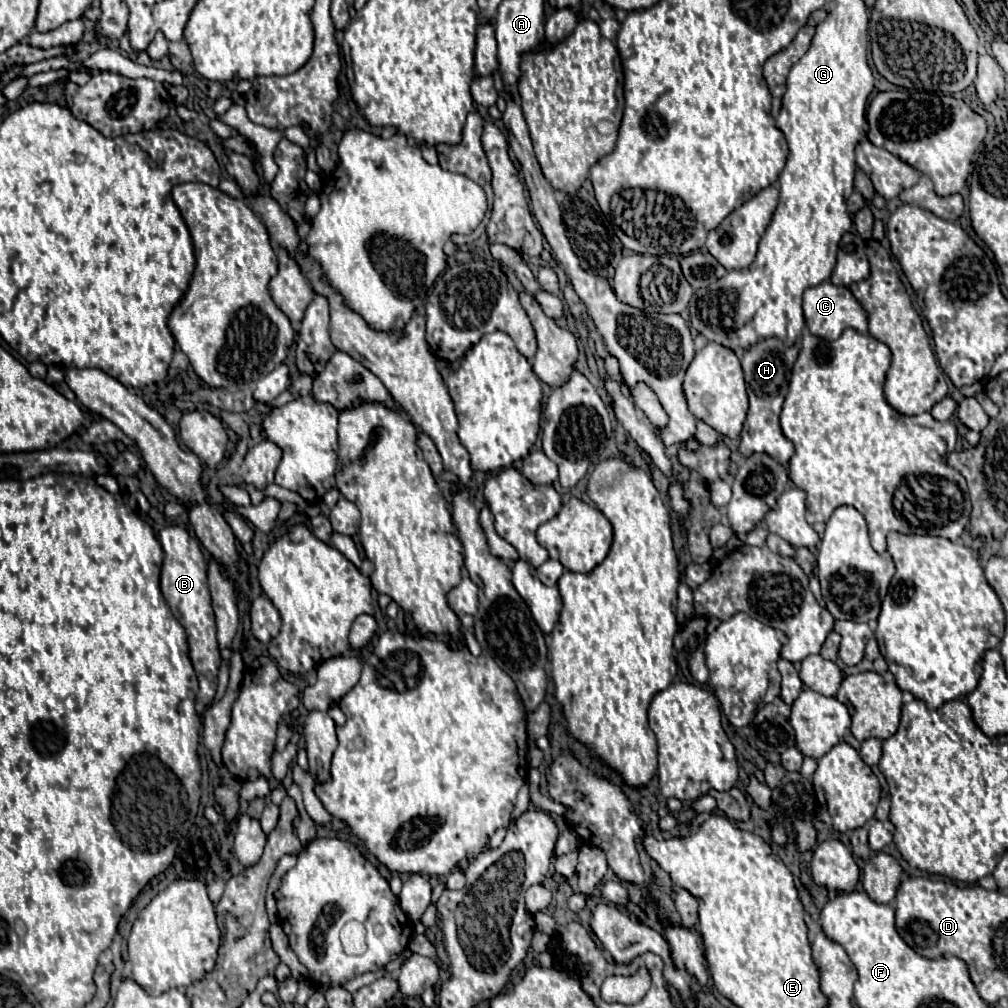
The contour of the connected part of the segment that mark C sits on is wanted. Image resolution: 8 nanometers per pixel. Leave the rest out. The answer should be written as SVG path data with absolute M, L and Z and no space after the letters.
M821 282L811 286L803 294L803 312L807 320L807 328L825 340L837 340L845 328L855 328L861 334L867 334L867 314L861 302L853 298L851 290L845 286L833 286L831 282Z

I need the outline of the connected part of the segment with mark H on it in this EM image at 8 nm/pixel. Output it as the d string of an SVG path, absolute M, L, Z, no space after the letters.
M777 338L763 340L763 342L751 346L743 354L741 366L745 372L747 394L749 394L749 412L747 412L747 420L745 420L745 426L741 432L741 444L739 444L739 452L743 456L749 456L753 452L765 452L771 458L775 458L777 462L781 462L783 466L789 464L789 458L793 456L795 446L781 432L779 414L781 414L785 394L789 390L789 374L791 374L793 362L797 360L797 354L799 354L799 350L795 346L785 348Z

